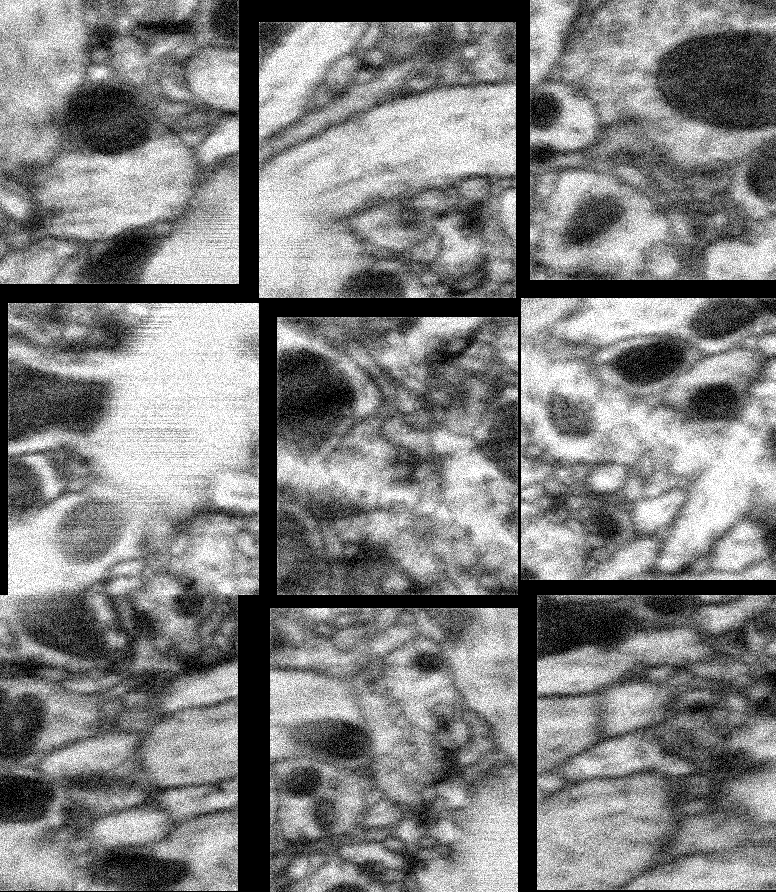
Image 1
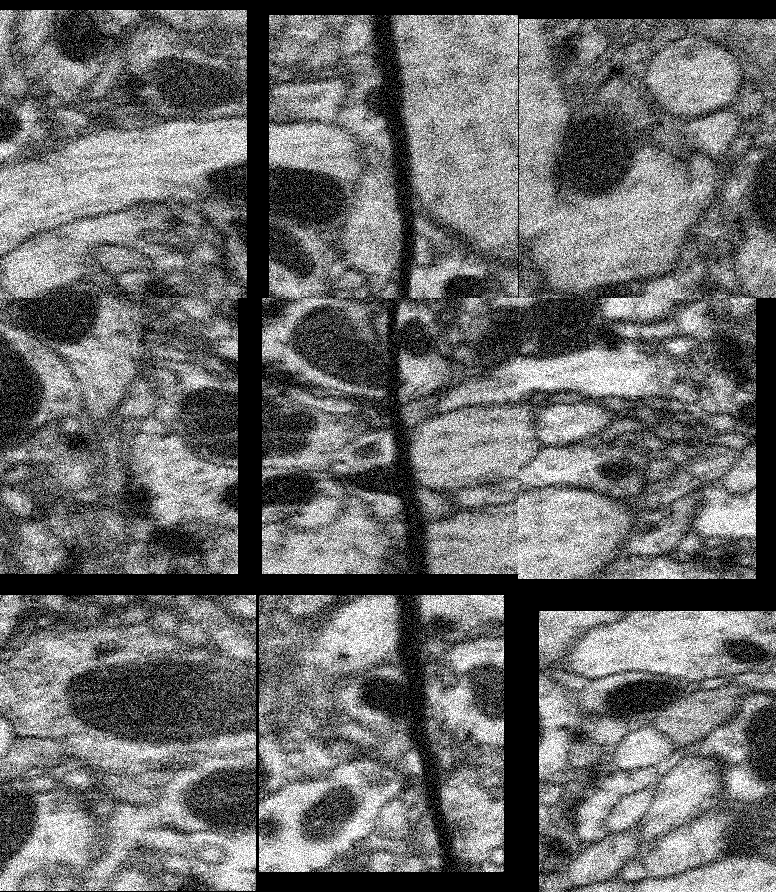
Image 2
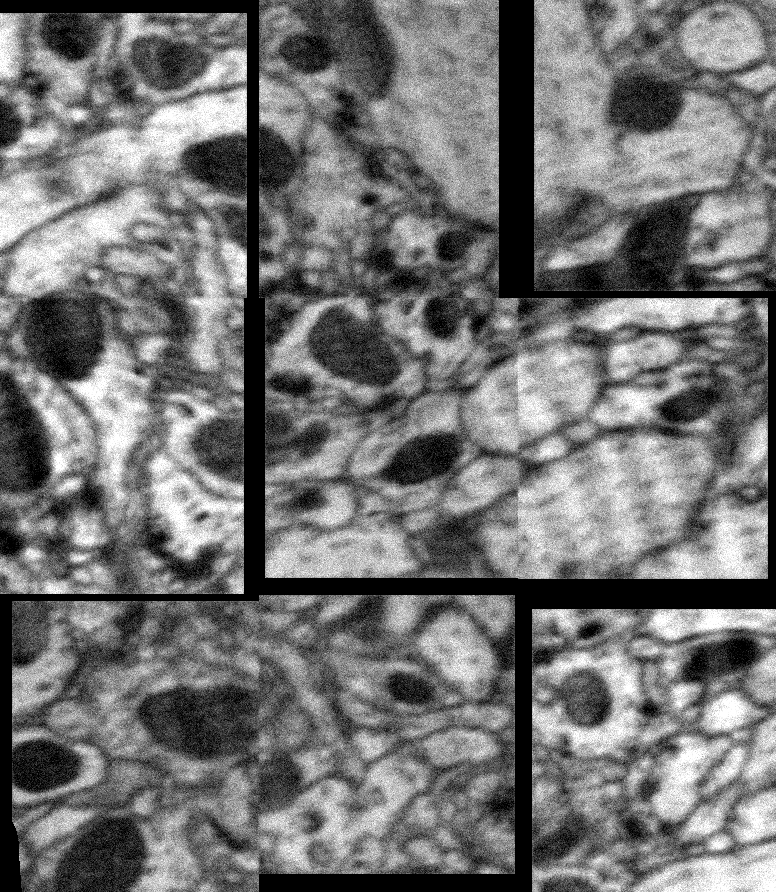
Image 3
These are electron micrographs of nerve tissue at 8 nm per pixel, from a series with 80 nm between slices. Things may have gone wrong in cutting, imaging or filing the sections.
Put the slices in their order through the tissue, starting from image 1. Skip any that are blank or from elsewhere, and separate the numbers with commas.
1, 2, 3

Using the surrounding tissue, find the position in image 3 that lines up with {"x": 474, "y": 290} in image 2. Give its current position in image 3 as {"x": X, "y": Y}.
{"x": 469, "y": 240}

